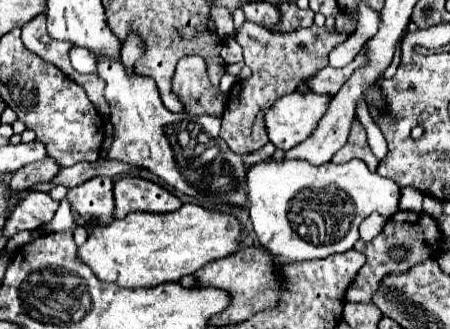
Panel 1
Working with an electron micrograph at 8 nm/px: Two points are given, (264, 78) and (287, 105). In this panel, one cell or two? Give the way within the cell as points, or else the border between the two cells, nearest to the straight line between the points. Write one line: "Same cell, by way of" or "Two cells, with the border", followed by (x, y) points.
Two cells, with the border (269, 142), (266, 130), (263, 128), (263, 118), (266, 110), (279, 97), (298, 90)

